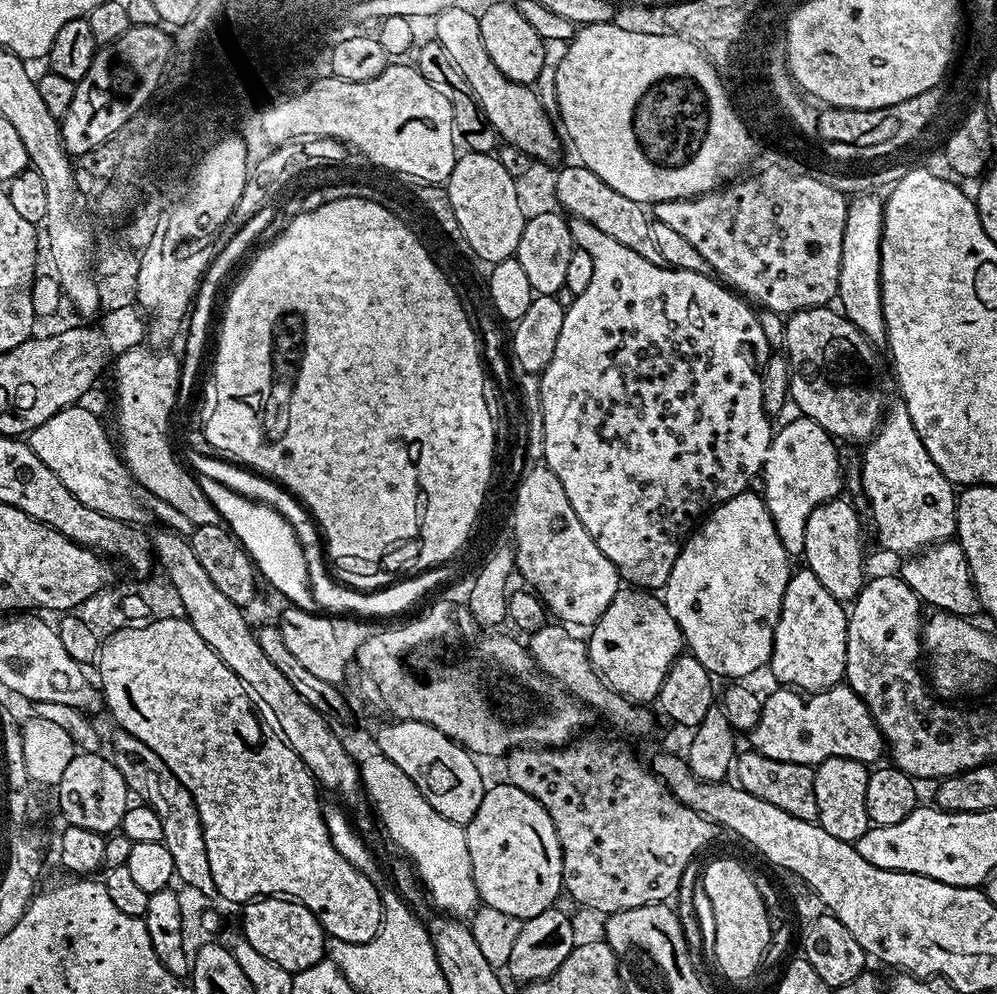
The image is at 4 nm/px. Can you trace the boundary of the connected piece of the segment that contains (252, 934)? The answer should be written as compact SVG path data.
M261 896L243 905L242 935L265 958L291 973L306 970L326 956L326 933L306 906L283 896Z

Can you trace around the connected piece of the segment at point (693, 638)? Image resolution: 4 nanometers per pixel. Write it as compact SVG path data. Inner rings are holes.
M739 492L707 513L703 523L685 540L684 548L674 562L674 570L670 570L670 578L662 589L666 610L670 610L670 618L678 622L690 655L698 658L713 677L729 676L727 679L732 682L743 681L748 678L744 676L752 676L759 668L769 667L774 630L778 626L790 575L788 551L778 538L778 530L770 510L764 505L763 495L756 493L755 496L754 492Z

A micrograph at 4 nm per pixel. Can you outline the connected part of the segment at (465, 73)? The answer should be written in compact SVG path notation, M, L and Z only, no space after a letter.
M457 6L448 8L435 17L436 36L435 43L446 50L450 62L458 66L462 78L470 86L474 98L480 103L485 118L494 126L497 137L508 144L513 144L520 152L525 152L533 161L555 165L560 156L560 136L553 117L548 116L539 101L538 94L532 86L510 82L506 74L490 62L486 54L486 45L482 43L482 30L480 29L479 15L468 8Z

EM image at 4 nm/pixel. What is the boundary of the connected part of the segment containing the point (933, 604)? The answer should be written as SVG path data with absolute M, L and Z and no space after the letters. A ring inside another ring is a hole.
M953 538L942 544L934 544L922 552L917 552L905 559L898 569L900 579L910 586L910 590L929 609L937 612L949 612L955 616L976 618L981 615L980 596L976 587L972 585L970 566L966 562L966 554L962 550L959 540Z

